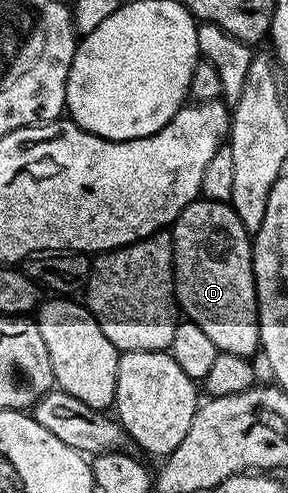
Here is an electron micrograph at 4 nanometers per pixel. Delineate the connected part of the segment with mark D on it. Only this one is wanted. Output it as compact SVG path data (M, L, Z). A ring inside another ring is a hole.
M197 199L178 214L171 226L174 258L174 292L179 308L187 320L198 323L214 347L222 353L249 359L260 349L260 312L256 306L256 280L252 270L253 238L242 227L242 219L223 201Z

